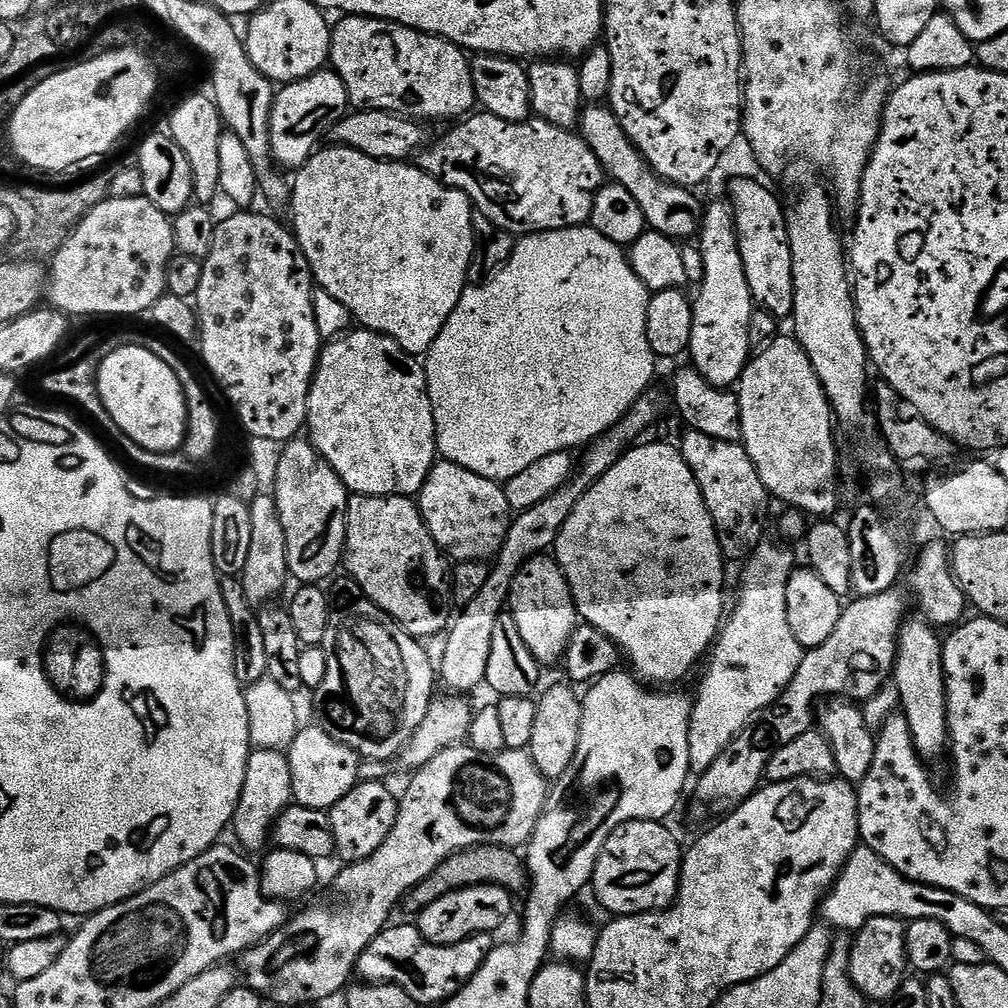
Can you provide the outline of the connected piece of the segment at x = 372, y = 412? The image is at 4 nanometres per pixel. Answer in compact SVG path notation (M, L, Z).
M352 330L325 343L308 395L306 432L310 443L319 450L322 458L326 458L338 478L342 478L349 493L357 496L415 497L438 460L434 410L428 397L424 364L402 351L398 342L381 332Z

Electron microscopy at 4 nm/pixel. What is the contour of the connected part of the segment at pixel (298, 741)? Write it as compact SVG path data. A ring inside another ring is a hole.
M319 726L311 727L301 727L294 742L286 750L290 762L292 799L307 808L330 810L356 787L360 780L362 757L354 750L350 750L350 746L330 738L326 730L322 730Z

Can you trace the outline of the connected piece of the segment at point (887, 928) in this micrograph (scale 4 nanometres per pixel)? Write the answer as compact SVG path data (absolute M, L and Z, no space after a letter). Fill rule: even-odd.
M875 916L855 933L849 958L849 976L868 1002L889 1000L902 986L909 971L906 954L906 924L898 916Z

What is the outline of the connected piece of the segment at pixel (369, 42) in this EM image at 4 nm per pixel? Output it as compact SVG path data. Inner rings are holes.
M348 14L337 20L332 28L330 64L342 78L353 109L394 112L429 122L455 121L477 107L470 56L457 44L373 16Z

